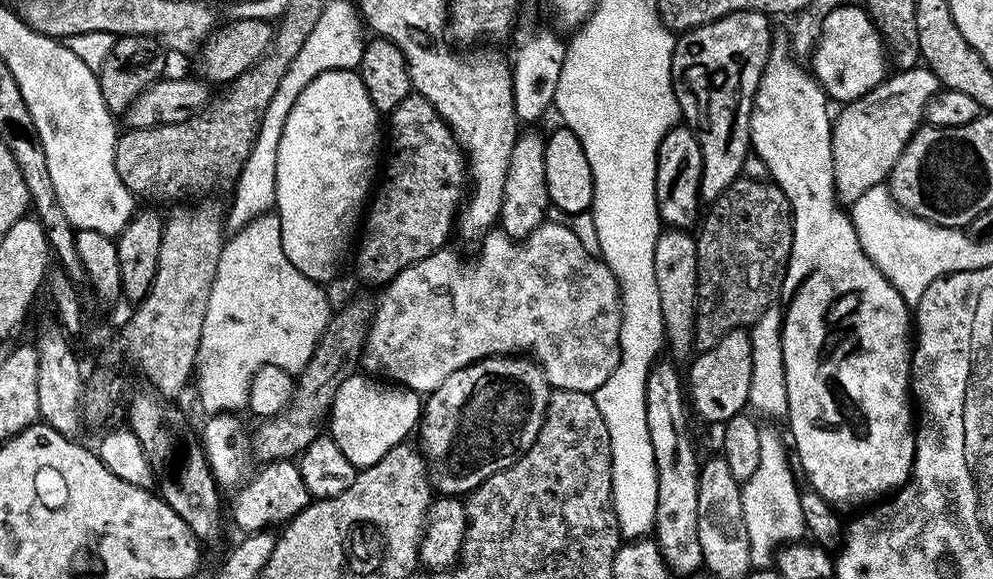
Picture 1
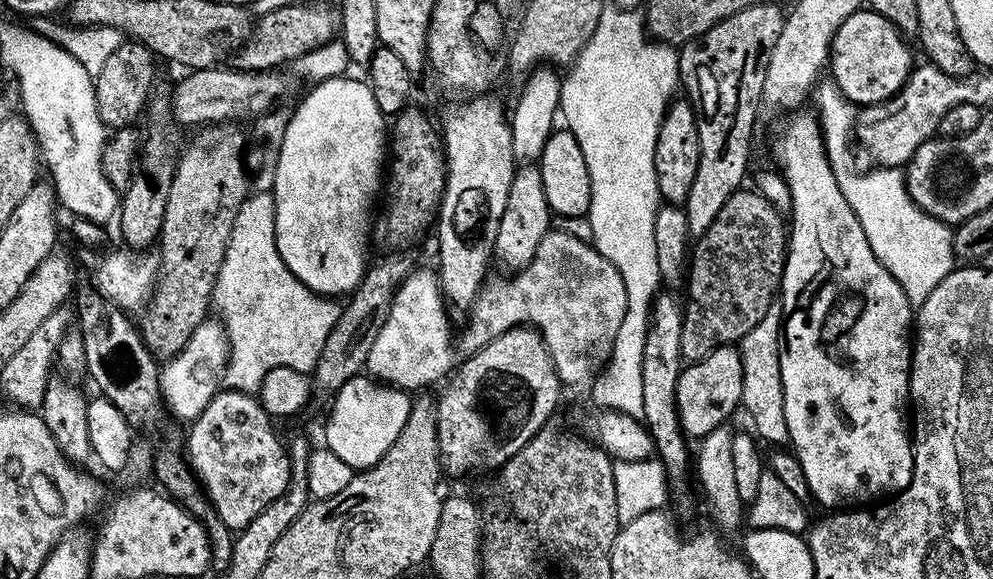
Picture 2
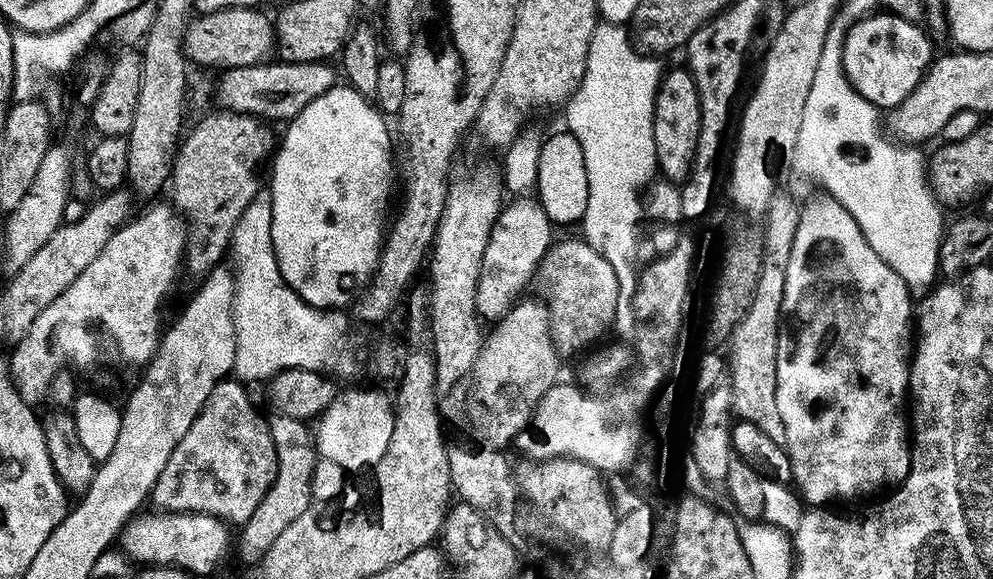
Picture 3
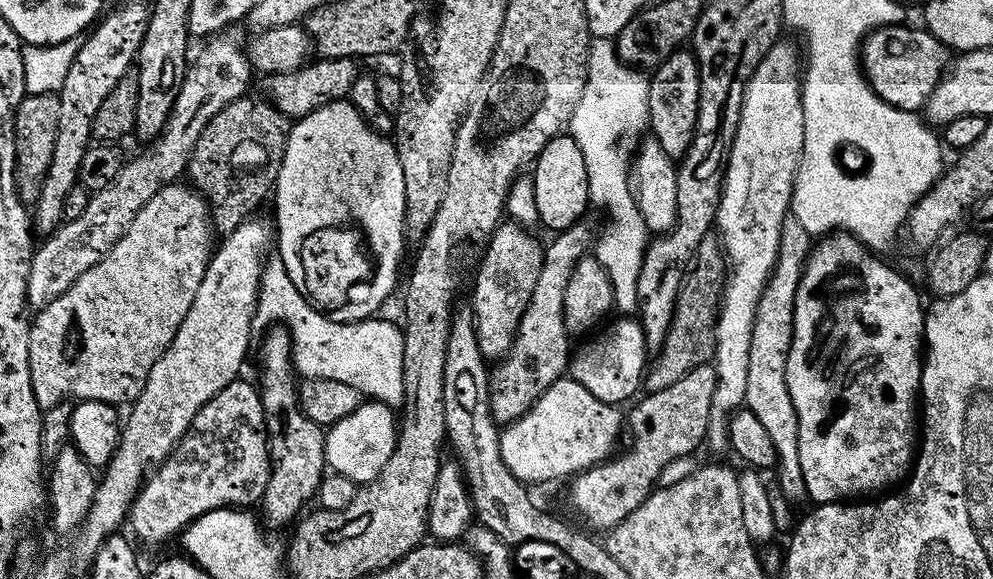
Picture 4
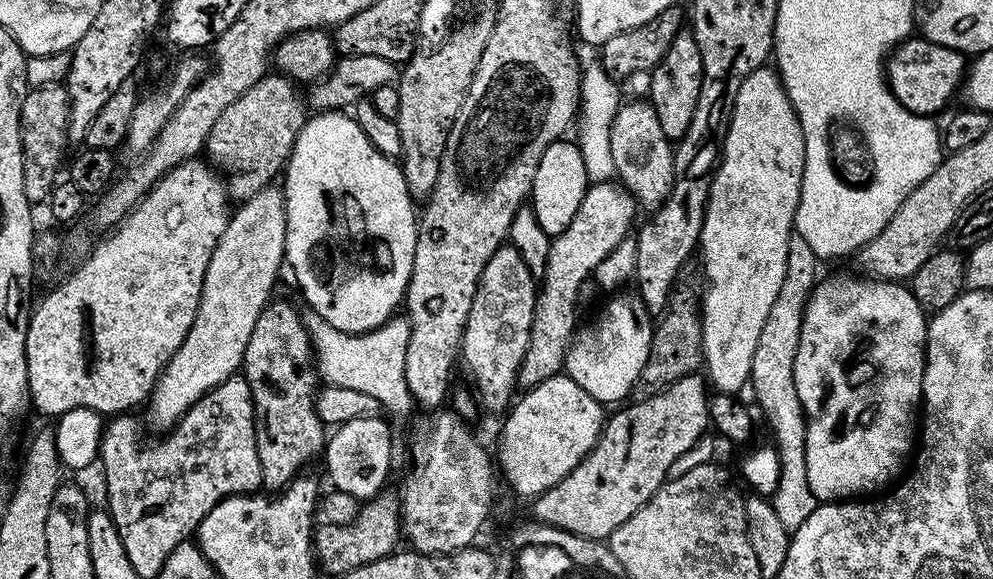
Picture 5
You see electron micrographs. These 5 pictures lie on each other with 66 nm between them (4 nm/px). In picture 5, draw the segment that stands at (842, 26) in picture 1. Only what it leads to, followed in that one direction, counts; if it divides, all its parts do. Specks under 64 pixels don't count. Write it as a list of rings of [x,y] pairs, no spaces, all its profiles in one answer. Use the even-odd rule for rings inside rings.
[[[909,38],[901,40],[899,44],[893,47],[892,51],[886,57],[886,79],[888,89],[894,94],[894,98],[898,98],[898,102],[902,102],[902,106],[906,106],[906,110],[910,110],[919,116],[929,118],[935,117],[935,112],[940,112],[952,100],[952,95],[961,91],[966,75],[966,56],[965,53],[947,48],[946,46],[938,46],[934,42],[923,38]]]

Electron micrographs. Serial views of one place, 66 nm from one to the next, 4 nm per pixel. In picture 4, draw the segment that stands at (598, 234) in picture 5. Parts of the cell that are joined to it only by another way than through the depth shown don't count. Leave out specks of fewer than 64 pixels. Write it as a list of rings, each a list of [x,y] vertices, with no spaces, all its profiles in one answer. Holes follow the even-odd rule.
[[[581,222],[570,226],[564,232],[555,233],[552,241],[547,241],[538,283],[534,286],[534,294],[530,294],[530,302],[522,314],[514,342],[508,353],[491,369],[488,401],[493,418],[501,425],[507,426],[526,414],[538,402],[539,396],[569,371],[570,333],[564,325],[564,299],[576,261],[584,259],[594,244],[594,232],[586,225]]]

